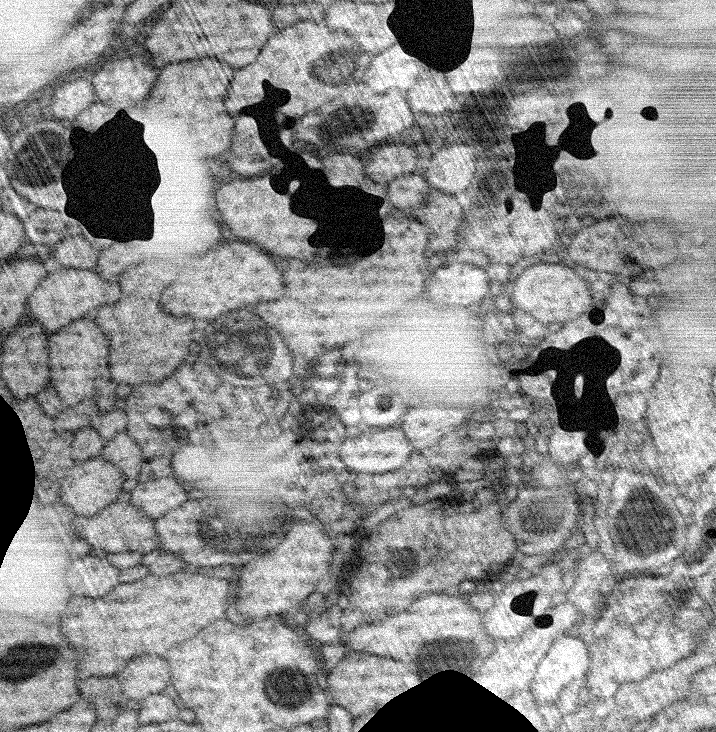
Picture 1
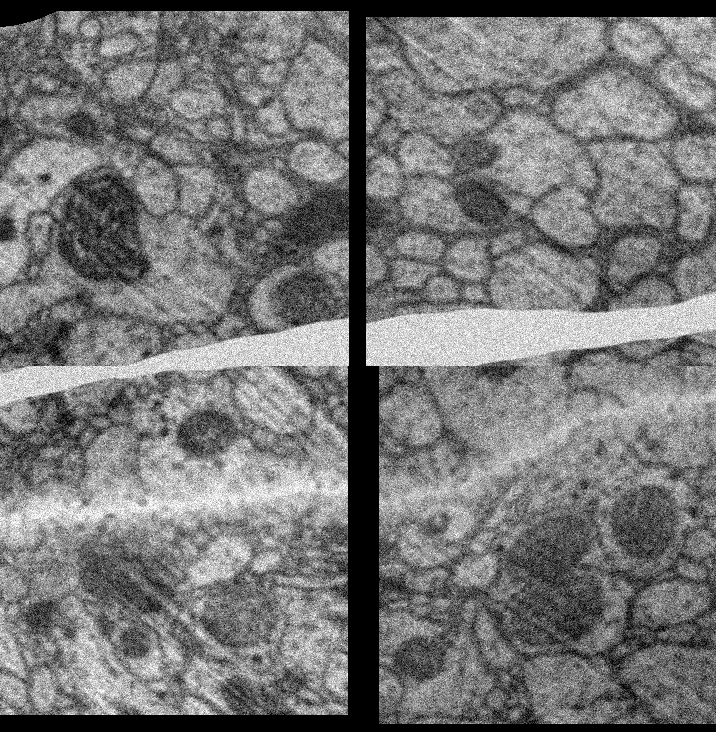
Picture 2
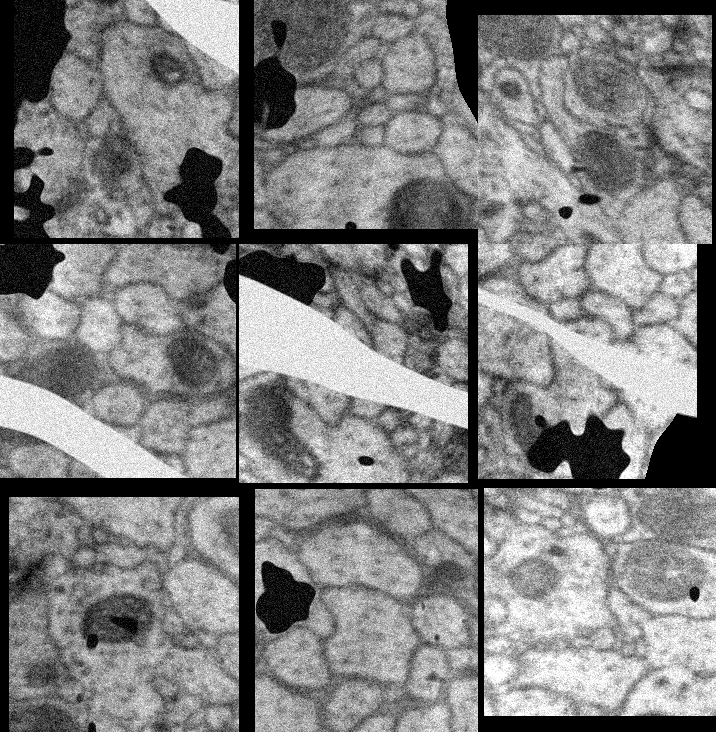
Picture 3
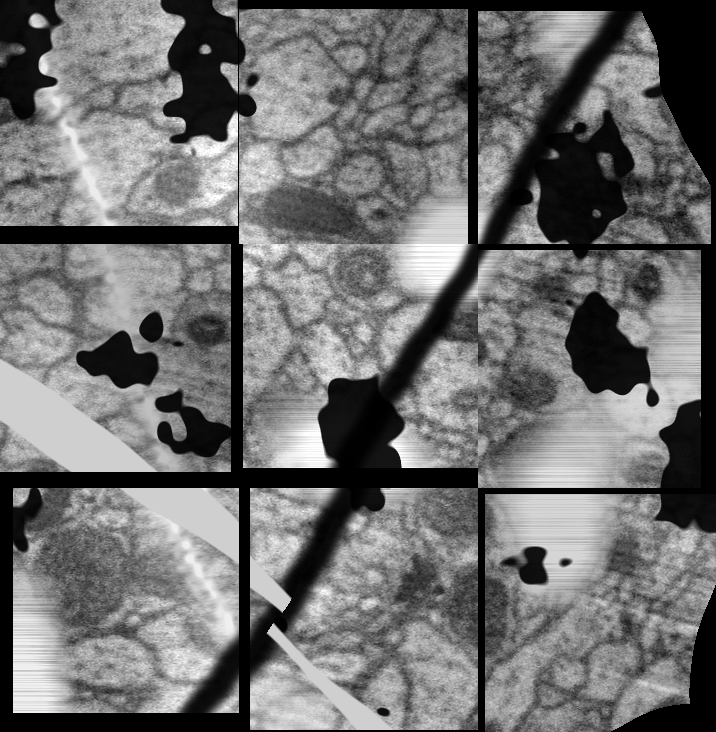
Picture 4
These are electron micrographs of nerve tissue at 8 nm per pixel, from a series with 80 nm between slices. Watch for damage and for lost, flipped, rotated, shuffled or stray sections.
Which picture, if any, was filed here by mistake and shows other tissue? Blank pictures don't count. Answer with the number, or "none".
none

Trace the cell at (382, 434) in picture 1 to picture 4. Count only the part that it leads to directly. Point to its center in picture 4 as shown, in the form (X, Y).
(275, 555)

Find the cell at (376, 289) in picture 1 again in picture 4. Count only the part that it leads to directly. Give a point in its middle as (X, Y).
(225, 342)

